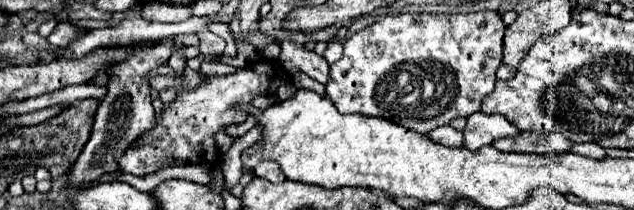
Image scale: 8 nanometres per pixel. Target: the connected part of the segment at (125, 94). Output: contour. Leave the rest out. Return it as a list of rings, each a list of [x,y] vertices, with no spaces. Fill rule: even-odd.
[[[176,35],[176,37],[162,39],[154,49],[136,53],[110,69],[110,75],[114,75],[114,77],[108,83],[108,95],[104,97],[104,101],[100,103],[100,107],[96,111],[92,135],[90,135],[88,143],[84,145],[82,153],[78,155],[76,163],[68,171],[72,185],[80,187],[84,183],[94,183],[102,175],[112,175],[112,173],[120,171],[118,157],[122,157],[126,153],[126,149],[130,149],[132,143],[140,135],[144,135],[146,131],[150,131],[154,127],[156,117],[154,117],[154,109],[152,109],[150,85],[146,81],[146,75],[152,69],[164,65],[168,61],[168,57],[172,55],[172,47],[180,47],[180,45],[194,45],[196,47],[198,35]]]

